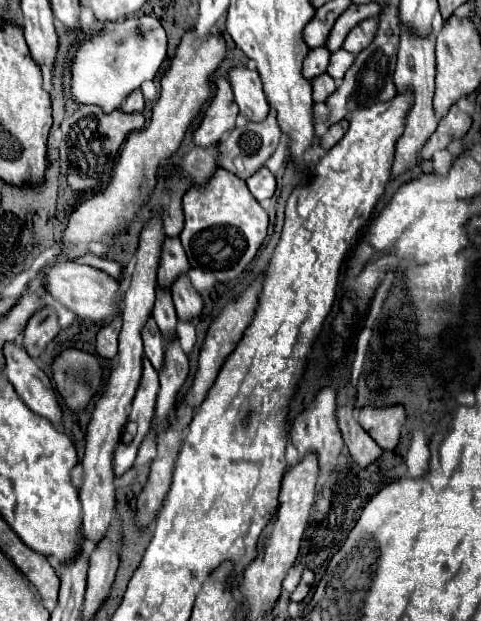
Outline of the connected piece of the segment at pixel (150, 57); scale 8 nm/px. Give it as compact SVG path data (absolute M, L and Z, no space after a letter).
M153 16L127 18L103 36L93 36L83 42L73 56L71 96L79 104L97 104L105 112L121 106L121 102L139 88L145 80L153 80L167 52L167 34L161 22Z

